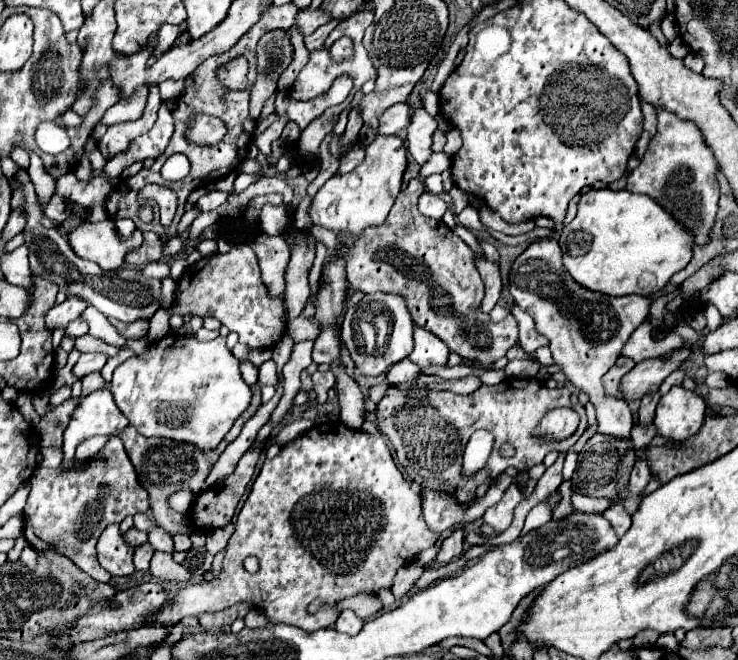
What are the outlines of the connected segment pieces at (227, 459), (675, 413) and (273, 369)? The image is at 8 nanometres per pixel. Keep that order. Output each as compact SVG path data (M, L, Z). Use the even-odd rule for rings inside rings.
M282 382L278 384L274 398L258 408L258 412L244 424L240 436L220 454L216 466L212 468L212 472L210 472L210 476L208 476L208 486L220 484L224 478L228 478L228 476L234 472L238 460L240 460L242 454L252 446L252 442L254 442L258 430L268 422L268 418L270 418L270 414L272 414L272 410L276 408L276 404L278 404L280 398L282 398Z
M672 386L666 396L660 398L654 426L658 434L670 442L684 442L694 436L704 422L706 402L696 392L682 386Z
M270 359L264 362L258 370L258 385L263 387L265 385L272 385L276 387L279 383L279 374L275 362Z

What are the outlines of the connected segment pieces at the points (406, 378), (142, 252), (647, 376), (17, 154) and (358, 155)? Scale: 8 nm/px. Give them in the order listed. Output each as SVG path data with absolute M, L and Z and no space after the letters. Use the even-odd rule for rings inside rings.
M404 358L404 360L400 360L400 364L396 364L396 366L392 366L392 368L388 370L386 380L388 380L390 384L402 384L402 382L412 382L412 380L416 380L418 376L422 376L422 370L420 370L414 362L410 362L408 358Z
M144 232L144 242L136 252L128 254L128 264L146 266L150 262L160 262L164 258L164 246L166 242L158 234Z
M680 348L668 358L648 358L648 360L638 362L620 380L620 398L630 404L630 402L640 400L644 394L658 392L664 378L672 374L686 356L688 356L688 350Z
M16 146L11 150L10 156L20 168L24 168L28 171L30 166L30 158L24 149Z
M357 142L354 145L354 148L346 154L346 156L341 156L340 166L337 170L337 173L340 175L351 172L356 168L365 158L365 150L359 148L359 143Z

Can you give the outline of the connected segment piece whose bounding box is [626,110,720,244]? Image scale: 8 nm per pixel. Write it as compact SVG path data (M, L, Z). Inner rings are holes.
M658 110L658 132L650 140L646 154L640 160L640 166L628 174L626 190L648 194L660 206L664 206L678 222L682 222L688 230L696 234L696 244L704 244L708 240L708 232L714 224L714 214L718 210L718 162L708 150L704 138L700 138L700 130L692 126L692 122L684 122L676 118L676 114L668 110Z

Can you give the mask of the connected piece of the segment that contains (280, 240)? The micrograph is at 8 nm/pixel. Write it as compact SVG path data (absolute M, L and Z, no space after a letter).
M262 232L250 246L260 260L261 278L268 284L270 295L280 295L285 291L284 268L290 260L290 248L284 236L268 236Z

